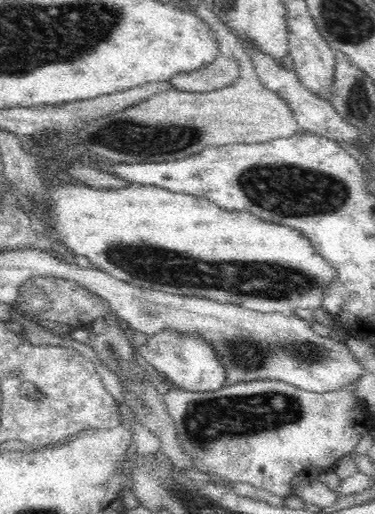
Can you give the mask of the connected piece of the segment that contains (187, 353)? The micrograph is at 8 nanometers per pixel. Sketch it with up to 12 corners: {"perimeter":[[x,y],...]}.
{"perimeter":[[164,330],[137,349],[172,387],[210,392],[227,383],[201,336]]}

